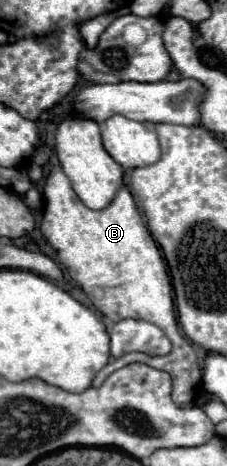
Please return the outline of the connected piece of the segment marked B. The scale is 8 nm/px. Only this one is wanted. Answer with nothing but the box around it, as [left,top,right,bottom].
[39,167,201,407]

